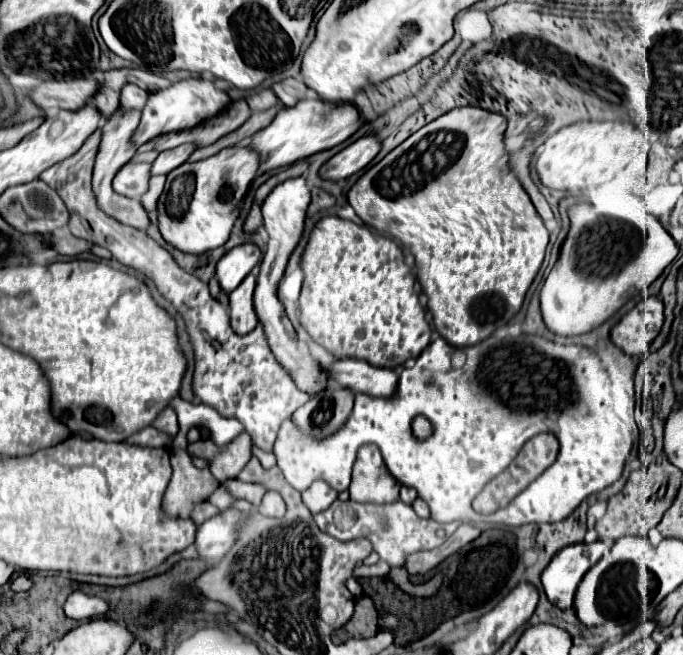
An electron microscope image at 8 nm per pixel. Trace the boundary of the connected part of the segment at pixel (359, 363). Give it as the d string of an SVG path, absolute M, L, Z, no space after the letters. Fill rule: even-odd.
M521 334L507 338L489 336L477 346L467 348L455 348L447 344L443 338L437 338L423 350L413 368L405 368L401 372L399 384L397 374L393 370L377 368L367 360L357 358L335 360L323 366L323 374L329 378L329 382L339 384L341 388L365 394L355 396L355 408L349 420L337 432L333 432L333 436L313 438L303 434L299 426L291 422L291 418L283 422L273 454L277 456L277 466L283 472L285 480L295 490L303 492L313 480L323 478L337 492L343 492L351 482L351 468L359 446L377 444L389 472L403 486L415 488L419 496L429 504L433 520L445 524L445 534L435 532L437 538L447 536L447 524L451 522L459 522L459 526L471 524L477 530L481 530L481 533L497 527L498 524L521 526L529 522L535 524L561 522L587 496L597 494L603 488L611 486L615 480L619 480L625 462L629 458L629 452L633 448L633 430L613 410L611 380L595 350L577 344L557 344L537 334ZM457 354L463 354L463 358L457 360ZM419 414L427 416L433 424L441 424L435 426L433 436L423 442L417 440L411 432L411 422ZM541 432L551 432L557 436L561 444L557 460L539 478L535 478L521 494L517 494L505 508L491 512L489 516L475 512L473 506L477 506L477 494L485 488L485 484L491 482L495 476L499 476L503 470L507 470L507 466L515 460L523 444Z

